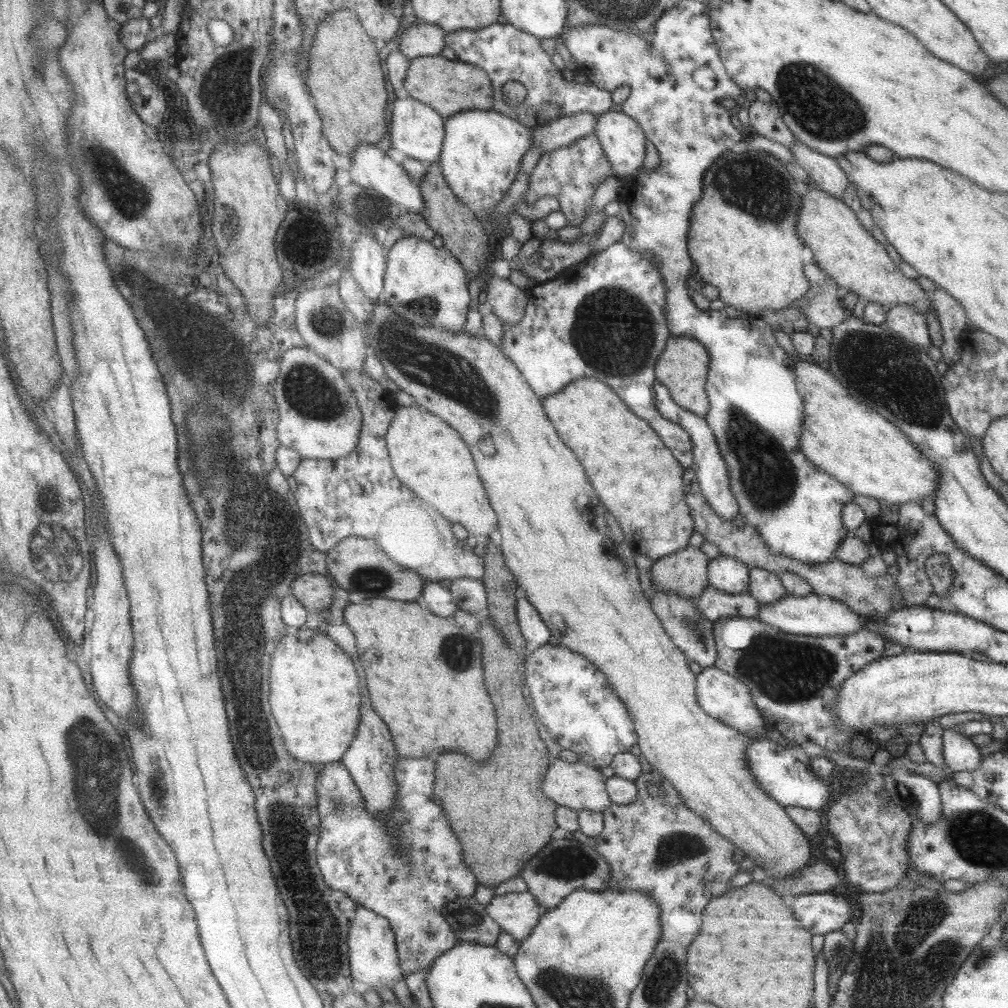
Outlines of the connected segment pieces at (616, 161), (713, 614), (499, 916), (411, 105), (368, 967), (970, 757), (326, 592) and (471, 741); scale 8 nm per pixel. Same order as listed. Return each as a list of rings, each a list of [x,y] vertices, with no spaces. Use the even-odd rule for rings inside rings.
[[[607,111],[596,116],[594,124],[594,135],[599,137],[609,164],[612,167],[612,174],[621,178],[635,175],[642,166],[645,154],[645,135],[639,124],[632,117],[627,116],[621,111]]]
[[[707,585],[693,602],[699,614],[709,622],[724,616],[756,618],[760,603],[747,591],[729,594]]]
[[[527,890],[495,895],[494,899],[486,906],[486,911],[501,925],[503,931],[522,941],[529,938],[533,929],[540,923],[542,915],[547,912],[547,908],[539,904],[537,897]]]
[[[408,96],[407,100],[397,100],[393,104],[395,104],[395,110],[393,110],[393,120],[390,121],[393,146],[403,150],[407,156],[427,162],[429,165],[439,161],[446,135],[446,118],[441,116],[441,113],[437,112],[432,105],[425,104],[411,96]]]
[[[357,904],[350,926],[348,943],[351,972],[354,982],[358,986],[367,985],[377,993],[382,988],[381,986],[392,990],[393,982],[397,982],[401,976],[406,977],[404,969],[400,965],[396,932],[393,932],[388,917],[381,916],[381,913]]]
[[[943,730],[942,750],[944,764],[953,773],[967,771],[973,772],[979,768],[979,748],[974,744],[974,739],[962,736],[957,730]]]
[[[305,574],[295,578],[292,594],[300,600],[307,610],[319,612],[331,606],[333,600],[333,580],[324,574]]]
[[[367,597],[357,604],[349,602],[343,620],[356,638],[362,670],[369,668],[369,684],[377,686],[369,690],[371,702],[391,730],[401,757],[435,757],[431,754],[447,750],[457,750],[479,760],[491,756],[497,746],[497,706],[485,686],[484,648],[478,634],[467,632],[453,618],[439,616],[420,602],[381,597]]]

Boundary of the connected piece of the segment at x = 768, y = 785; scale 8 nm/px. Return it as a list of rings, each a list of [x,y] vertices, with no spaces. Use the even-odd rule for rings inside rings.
[[[762,736],[751,740],[745,750],[746,767],[759,788],[766,792],[777,804],[783,807],[798,806],[799,808],[819,810],[827,804],[832,785],[821,780],[809,770],[809,767],[795,759],[793,752],[780,746],[767,737]]]

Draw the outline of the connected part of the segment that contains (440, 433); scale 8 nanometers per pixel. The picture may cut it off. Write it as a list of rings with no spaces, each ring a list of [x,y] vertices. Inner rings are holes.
[[[400,407],[389,427],[387,439],[396,475],[417,496],[431,502],[452,523],[465,526],[471,535],[487,537],[493,530],[498,530],[500,517],[488,497],[472,449],[456,428],[425,408]]]

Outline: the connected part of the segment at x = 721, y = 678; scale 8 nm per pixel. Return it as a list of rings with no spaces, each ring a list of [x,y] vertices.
[[[715,667],[701,669],[696,675],[694,693],[697,704],[703,710],[703,713],[721,721],[725,726],[741,733],[757,730],[757,733],[763,735],[763,732],[767,730],[763,726],[763,719],[761,719],[759,710],[753,704],[748,687],[734,676]]]

